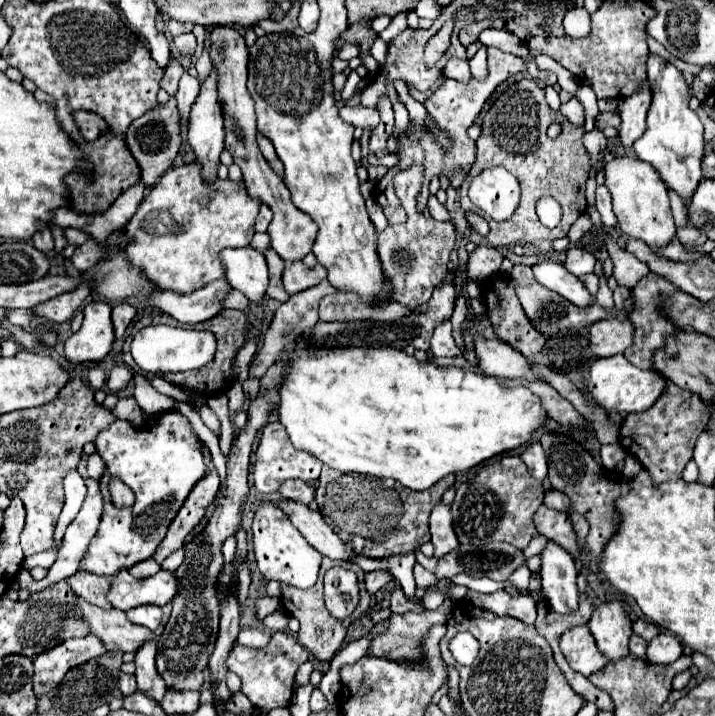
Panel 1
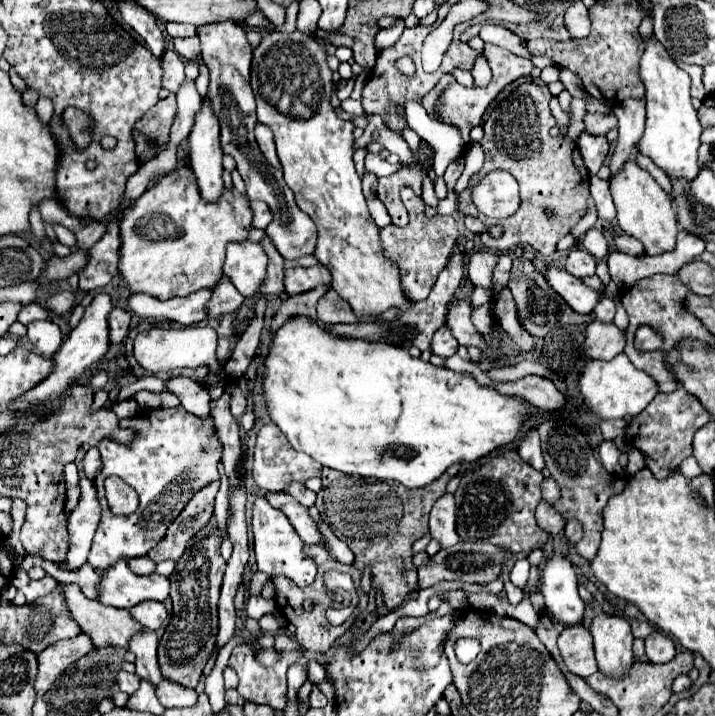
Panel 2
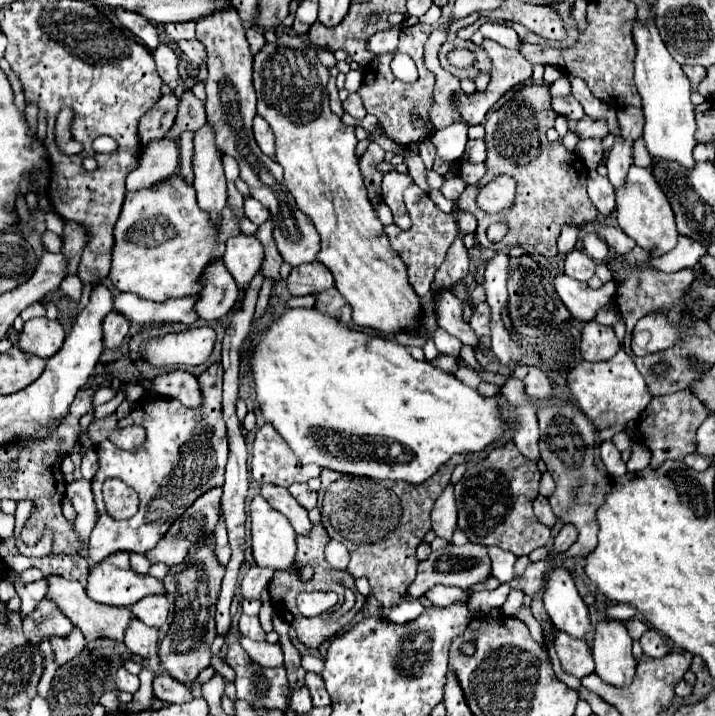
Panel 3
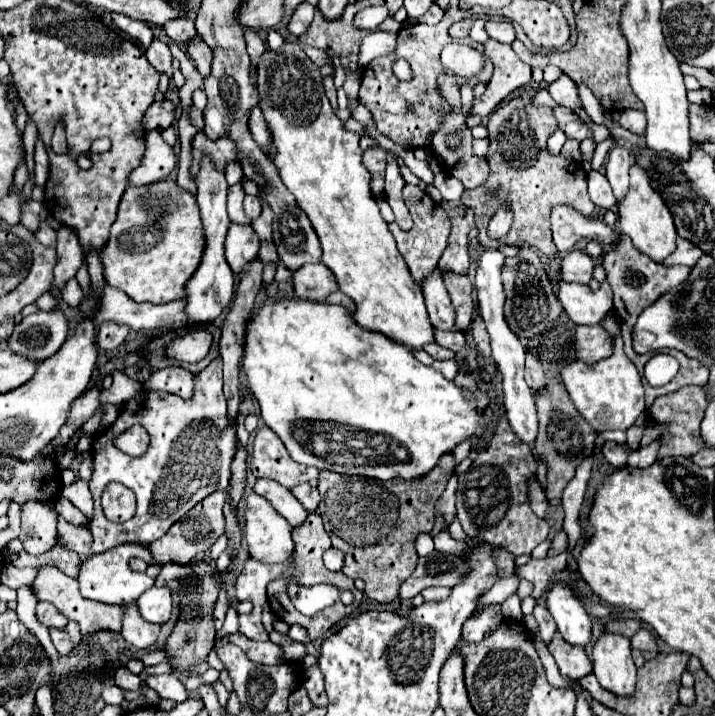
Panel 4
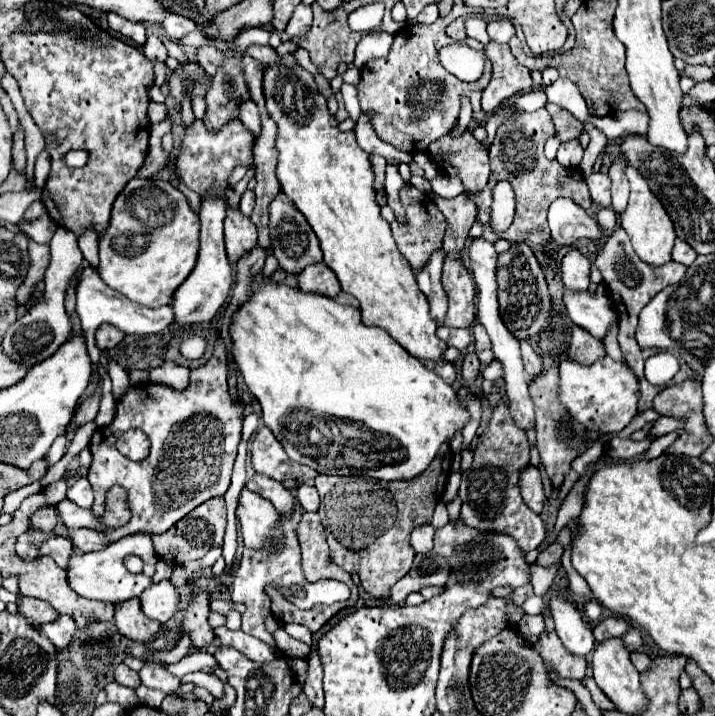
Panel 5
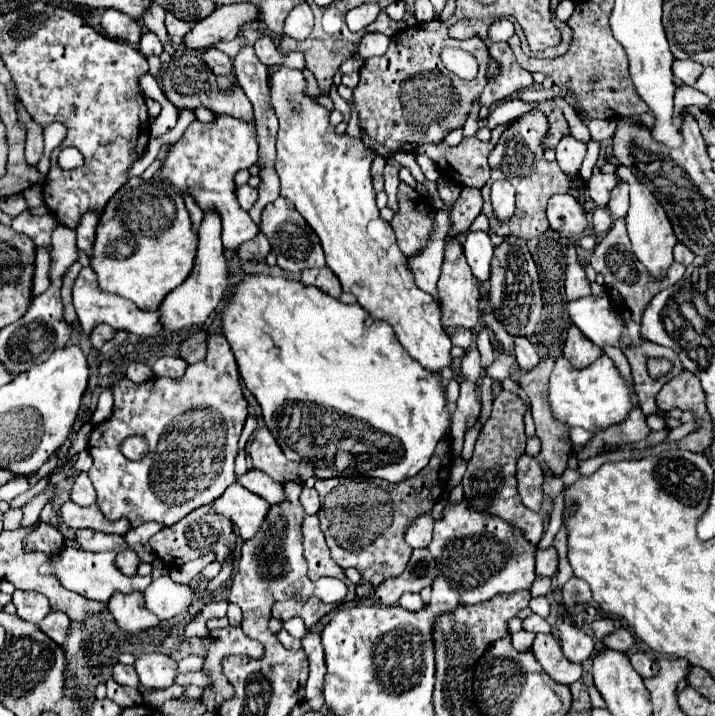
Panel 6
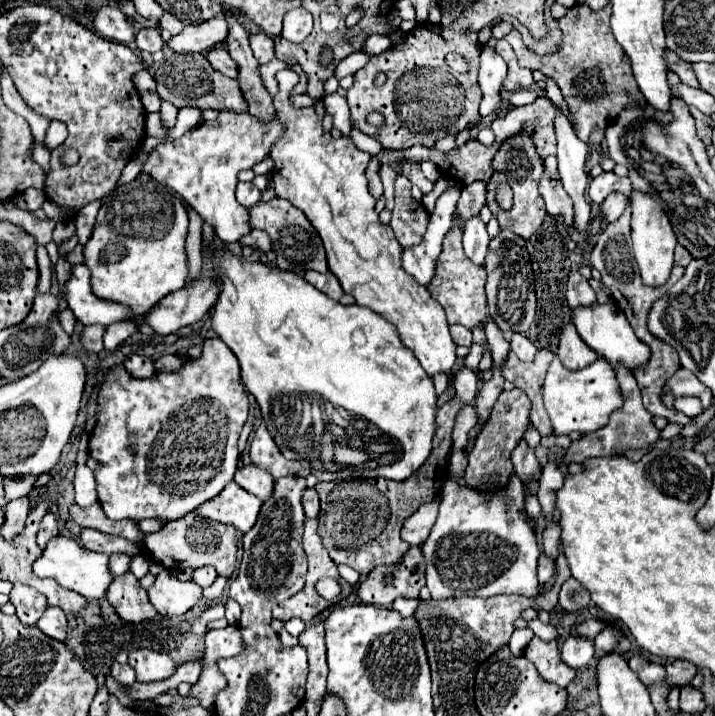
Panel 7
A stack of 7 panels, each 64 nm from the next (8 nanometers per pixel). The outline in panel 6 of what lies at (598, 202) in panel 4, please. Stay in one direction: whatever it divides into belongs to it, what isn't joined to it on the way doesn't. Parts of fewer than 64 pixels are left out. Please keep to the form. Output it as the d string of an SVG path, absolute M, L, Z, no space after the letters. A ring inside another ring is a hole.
M592 174L592 178L586 182L588 186L588 196L598 204L598 206L606 206L606 192L610 192L616 186L616 176L614 174Z

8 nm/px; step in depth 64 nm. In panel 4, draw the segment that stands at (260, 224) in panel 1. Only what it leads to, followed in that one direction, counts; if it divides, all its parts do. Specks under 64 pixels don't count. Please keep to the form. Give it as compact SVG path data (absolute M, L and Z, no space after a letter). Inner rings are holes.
M246 196L246 198L244 198L244 212L246 212L246 216L248 216L250 220L256 220L256 218L260 216L260 212L262 212L260 200L258 200L256 196Z

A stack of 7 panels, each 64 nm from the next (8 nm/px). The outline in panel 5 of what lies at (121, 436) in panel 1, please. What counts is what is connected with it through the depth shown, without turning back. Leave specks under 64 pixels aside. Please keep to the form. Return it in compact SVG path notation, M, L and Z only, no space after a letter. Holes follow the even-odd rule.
M218 338L212 358L190 372L190 386L184 392L162 384L136 386L136 390L128 390L118 402L114 422L94 432L90 440L92 466L88 474L94 490L92 512L96 518L104 514L104 496L114 484L128 490L132 508L130 522L114 528L112 540L106 540L106 544L130 534L162 534L202 502L224 496L230 486L244 420L244 406L240 402L232 404L228 396L226 364L226 348ZM130 428L144 430L152 442L150 454L142 462L134 462L114 448L118 436Z

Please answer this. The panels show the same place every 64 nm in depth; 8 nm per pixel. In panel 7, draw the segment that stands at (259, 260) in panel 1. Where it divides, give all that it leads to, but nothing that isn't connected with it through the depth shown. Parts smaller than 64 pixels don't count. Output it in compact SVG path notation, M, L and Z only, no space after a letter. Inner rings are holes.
M220 112L212 124L202 122L200 126L188 130L180 142L166 142L158 146L146 160L144 172L162 186L170 186L206 222L214 224L216 236L222 242L238 242L252 228L248 224L248 210L238 204L234 196L238 184L236 176L240 170L262 162L270 154L270 148L278 140L280 132L282 128L278 118L270 124L270 128L264 128L264 124L250 114Z

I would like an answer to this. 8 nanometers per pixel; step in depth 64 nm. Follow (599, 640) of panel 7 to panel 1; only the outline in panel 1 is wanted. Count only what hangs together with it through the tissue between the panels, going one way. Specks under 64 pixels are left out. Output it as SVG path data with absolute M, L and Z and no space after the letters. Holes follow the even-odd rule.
M660 634L648 644L648 660L652 664L672 664L684 654L682 644L672 634Z

